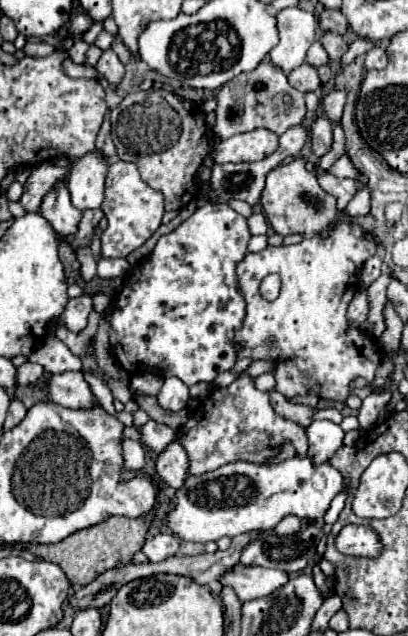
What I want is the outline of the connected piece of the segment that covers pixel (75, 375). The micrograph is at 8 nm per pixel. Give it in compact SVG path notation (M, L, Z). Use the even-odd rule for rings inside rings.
M62 372L52 374L42 388L48 392L50 400L66 408L88 408L96 402L90 386L82 378L82 372Z

